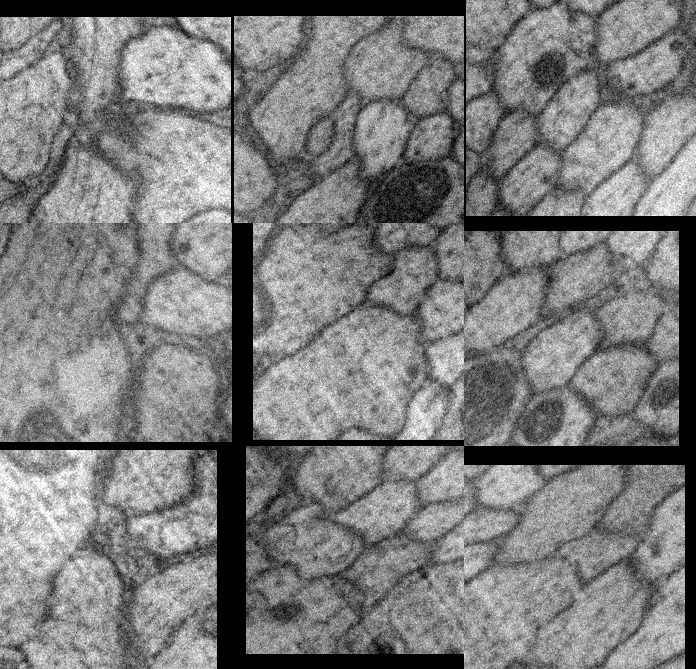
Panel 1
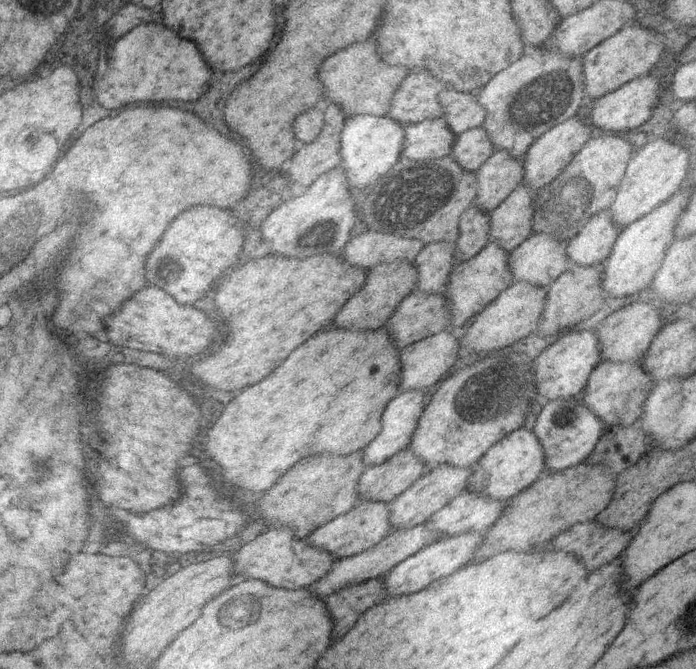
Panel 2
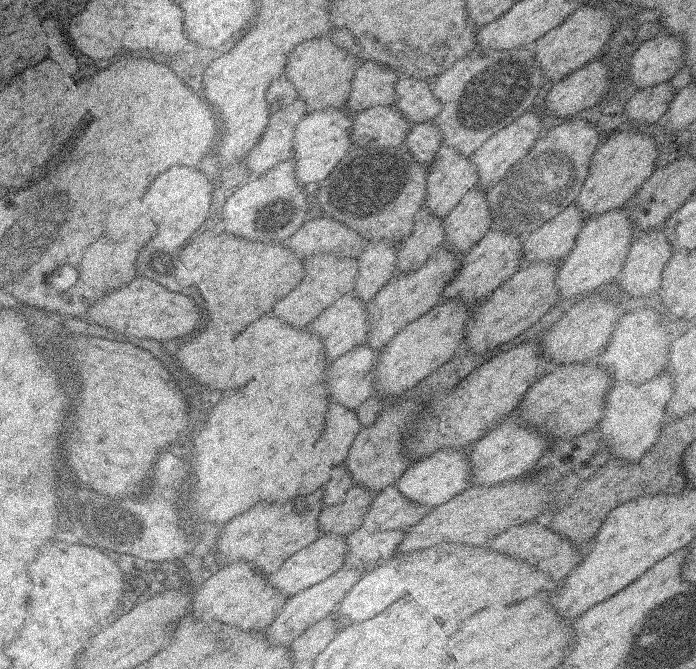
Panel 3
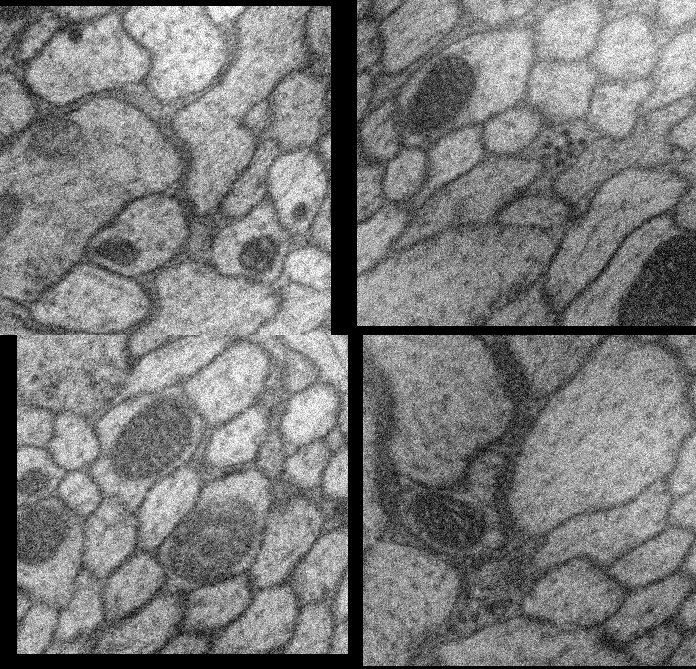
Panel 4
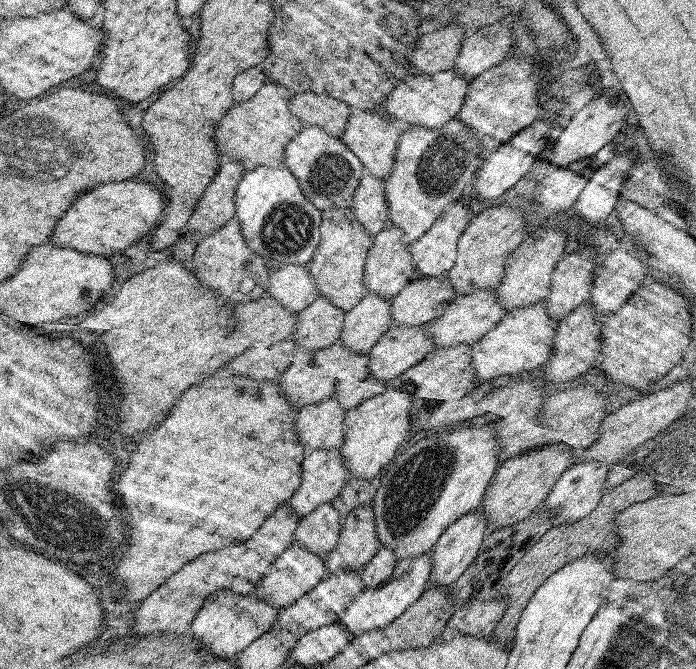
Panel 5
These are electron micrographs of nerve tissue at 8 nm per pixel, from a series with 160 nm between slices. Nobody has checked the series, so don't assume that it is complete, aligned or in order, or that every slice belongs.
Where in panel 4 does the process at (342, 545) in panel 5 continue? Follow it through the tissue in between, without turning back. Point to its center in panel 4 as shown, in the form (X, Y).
(379, 133)

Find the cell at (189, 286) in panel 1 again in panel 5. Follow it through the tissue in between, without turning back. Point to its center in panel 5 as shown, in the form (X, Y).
(52, 283)

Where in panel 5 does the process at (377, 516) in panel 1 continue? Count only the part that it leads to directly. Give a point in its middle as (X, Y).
(294, 573)

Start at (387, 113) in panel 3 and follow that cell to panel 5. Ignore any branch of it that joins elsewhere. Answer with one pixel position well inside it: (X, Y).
(326, 168)

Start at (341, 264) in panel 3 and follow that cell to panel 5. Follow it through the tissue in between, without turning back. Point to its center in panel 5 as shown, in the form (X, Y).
(263, 323)

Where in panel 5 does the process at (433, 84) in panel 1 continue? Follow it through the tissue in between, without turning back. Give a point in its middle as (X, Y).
(329, 115)

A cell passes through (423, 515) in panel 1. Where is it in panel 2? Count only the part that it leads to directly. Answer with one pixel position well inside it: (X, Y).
(397, 546)

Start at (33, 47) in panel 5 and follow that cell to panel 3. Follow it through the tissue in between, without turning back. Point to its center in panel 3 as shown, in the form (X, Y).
(130, 14)

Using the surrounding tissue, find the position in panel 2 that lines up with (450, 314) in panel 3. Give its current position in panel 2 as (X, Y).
(492, 316)

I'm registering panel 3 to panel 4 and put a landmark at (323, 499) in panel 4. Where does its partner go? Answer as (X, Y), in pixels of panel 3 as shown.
(637, 156)

